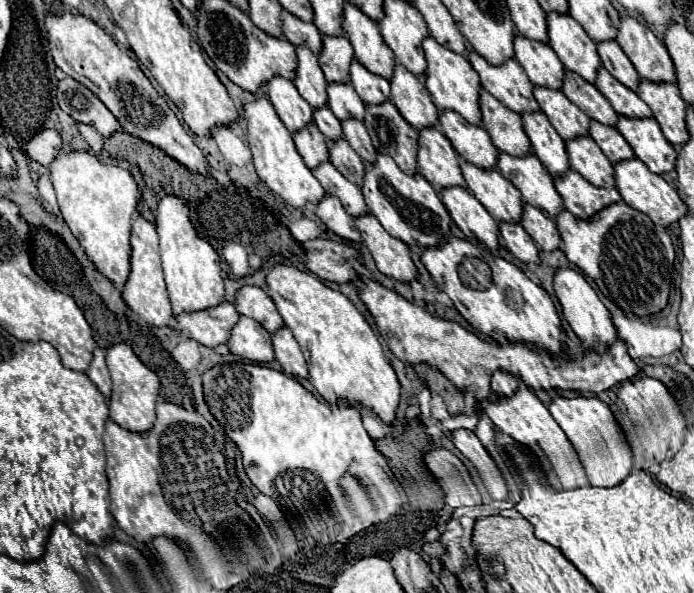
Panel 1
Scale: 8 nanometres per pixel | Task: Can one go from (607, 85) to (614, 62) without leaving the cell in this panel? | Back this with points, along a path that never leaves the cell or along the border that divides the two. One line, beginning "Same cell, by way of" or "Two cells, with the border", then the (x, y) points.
Two cells, with the border (603, 68), (610, 75), (618, 79), (622, 85), (637, 92)

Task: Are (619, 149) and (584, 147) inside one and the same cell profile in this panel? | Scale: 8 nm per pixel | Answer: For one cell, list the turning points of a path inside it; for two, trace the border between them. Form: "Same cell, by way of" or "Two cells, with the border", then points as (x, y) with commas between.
Two cells, with the border (589, 136), (594, 139), (596, 145), (604, 152), (604, 155), (614, 164)

